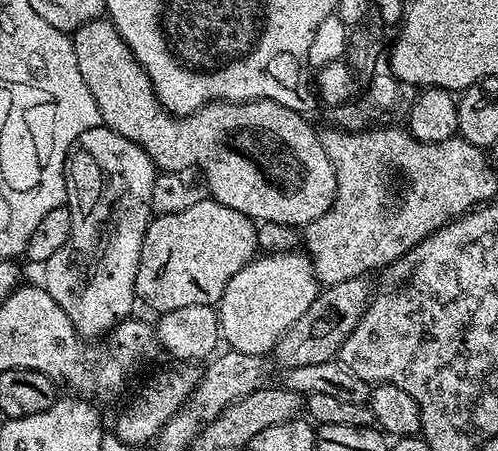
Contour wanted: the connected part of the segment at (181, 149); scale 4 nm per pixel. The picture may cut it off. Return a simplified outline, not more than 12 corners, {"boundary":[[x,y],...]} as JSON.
{"boundary":[[109,17],[73,31],[102,122],[213,201],[304,228],[336,172],[267,98],[175,116]]}

